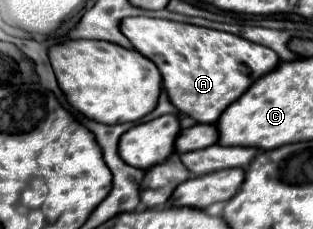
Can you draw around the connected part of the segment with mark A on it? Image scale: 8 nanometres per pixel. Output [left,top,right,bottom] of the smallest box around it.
[119,17,279,123]

